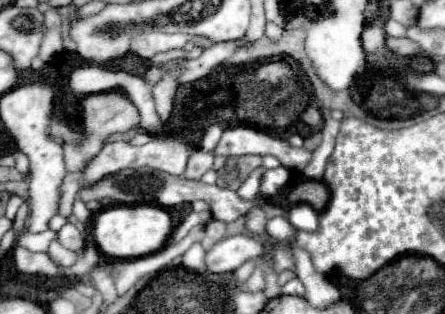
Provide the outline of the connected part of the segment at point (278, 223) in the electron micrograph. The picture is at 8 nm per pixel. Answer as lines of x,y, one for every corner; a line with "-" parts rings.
277,216
277,218
271,218
267,222
267,232
279,242
289,242
293,236
293,226
285,218

